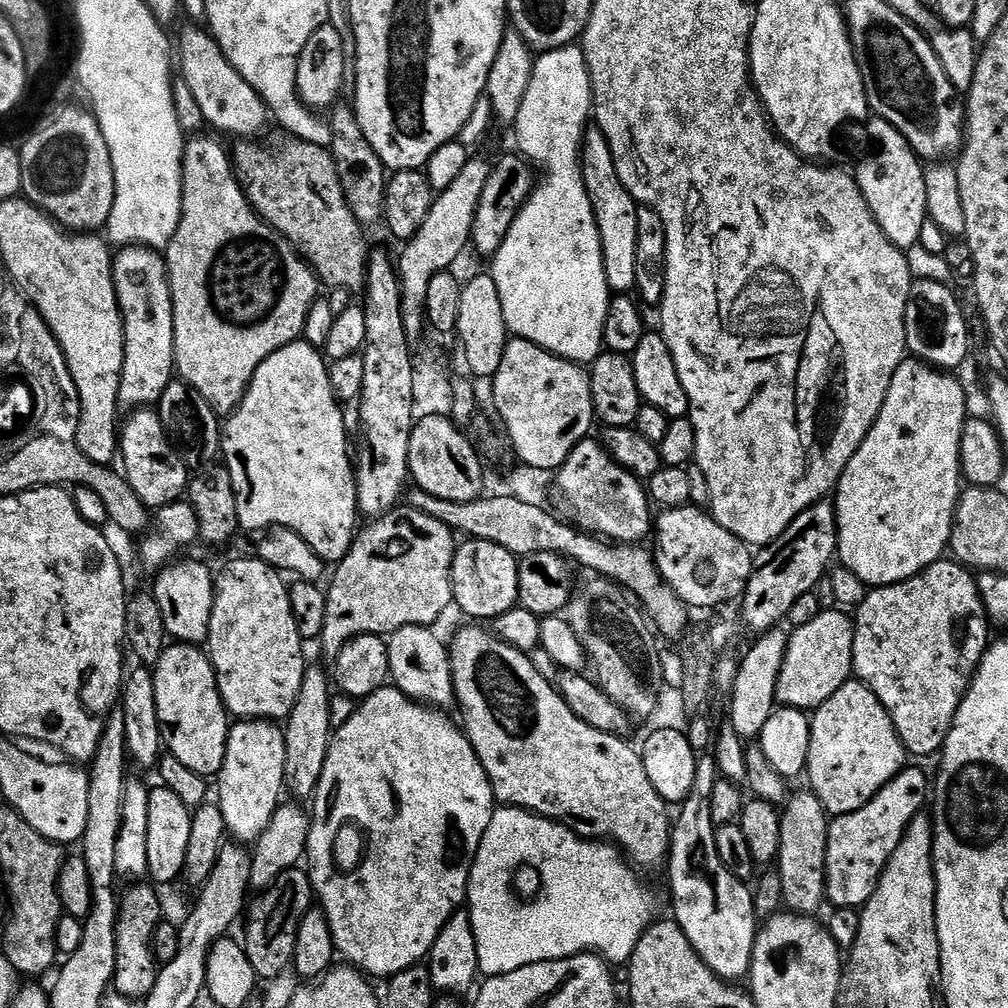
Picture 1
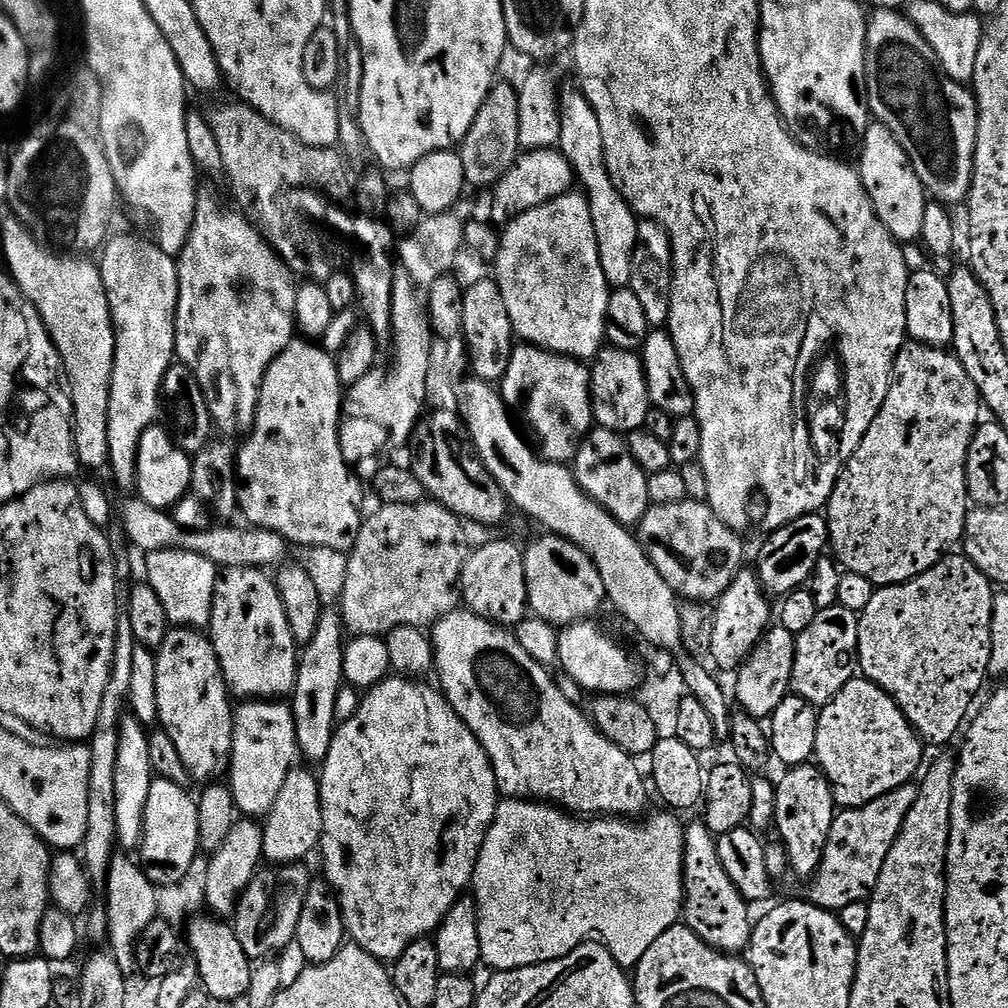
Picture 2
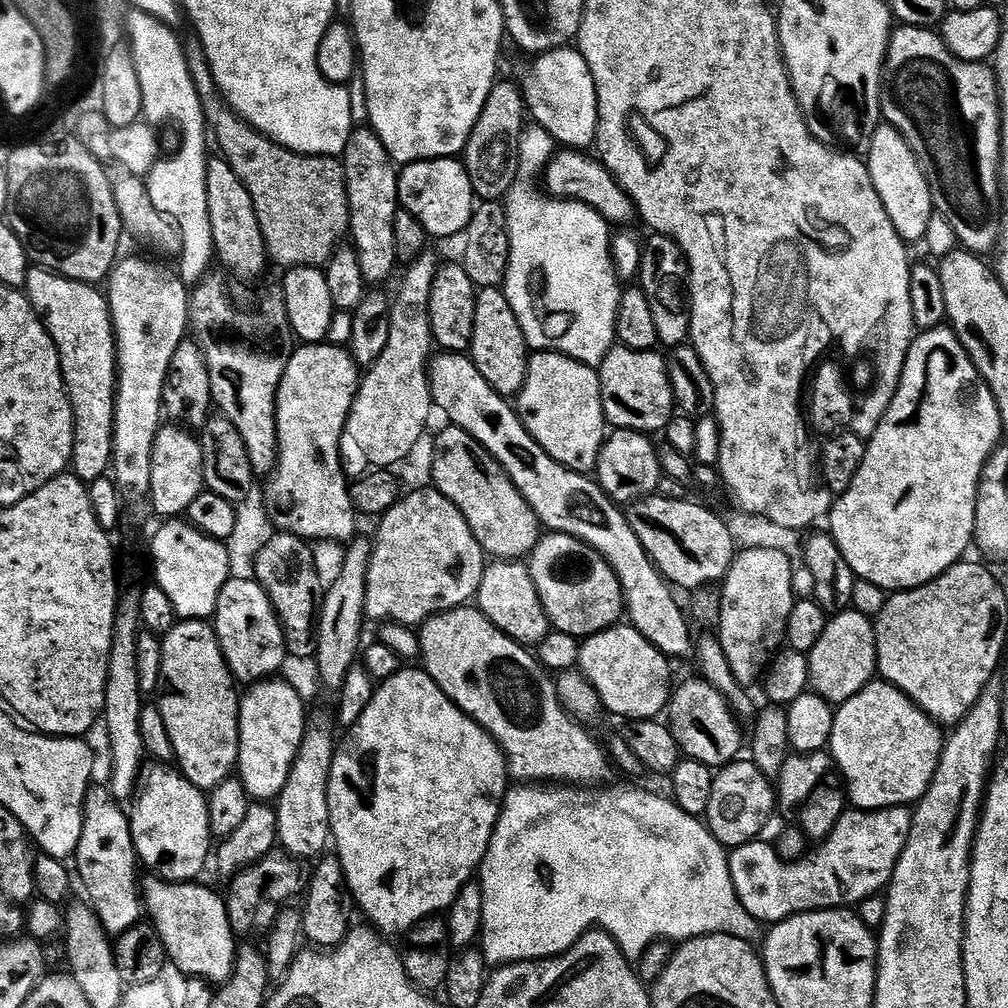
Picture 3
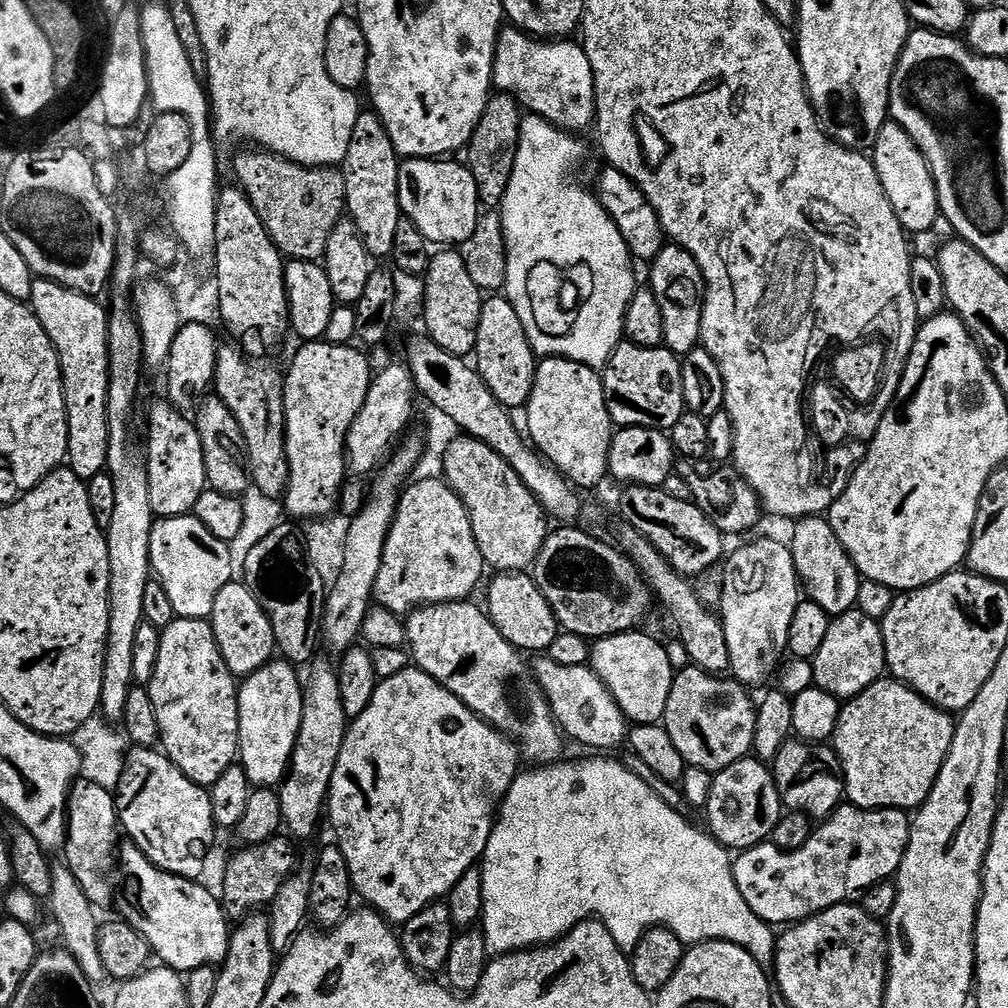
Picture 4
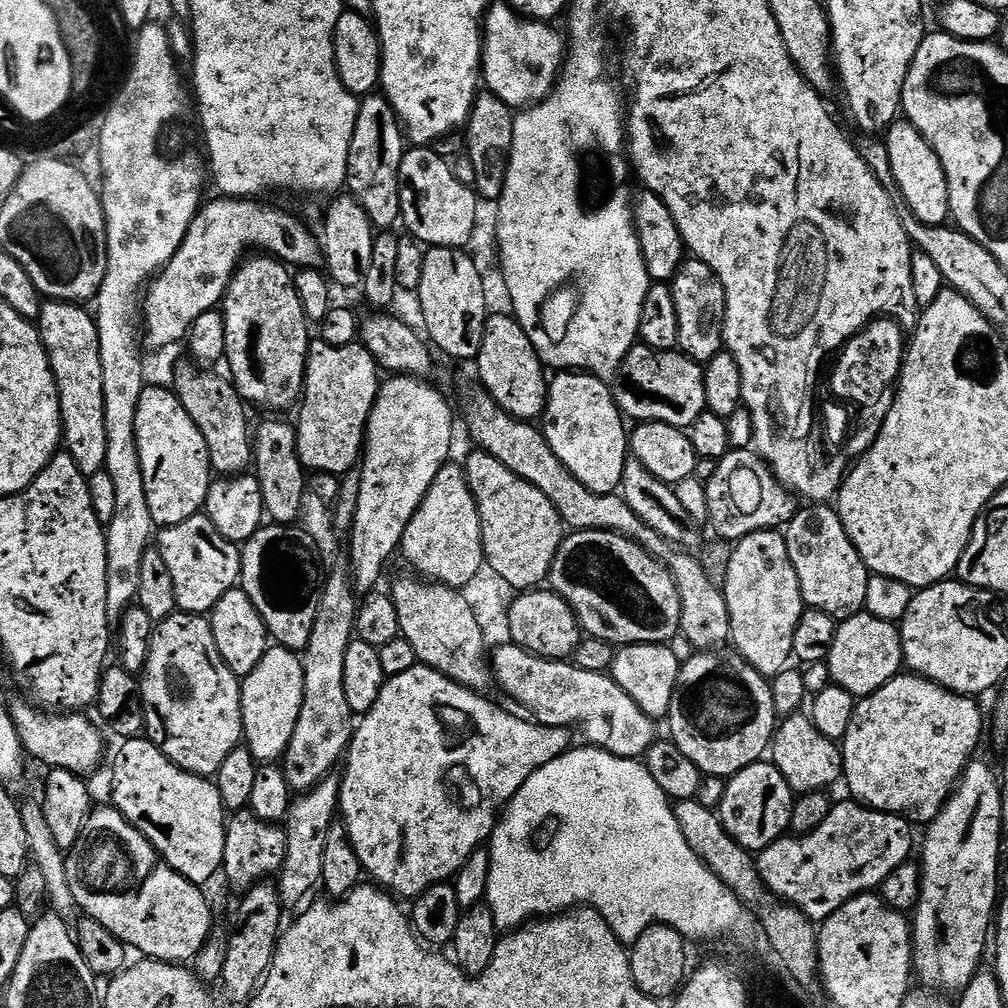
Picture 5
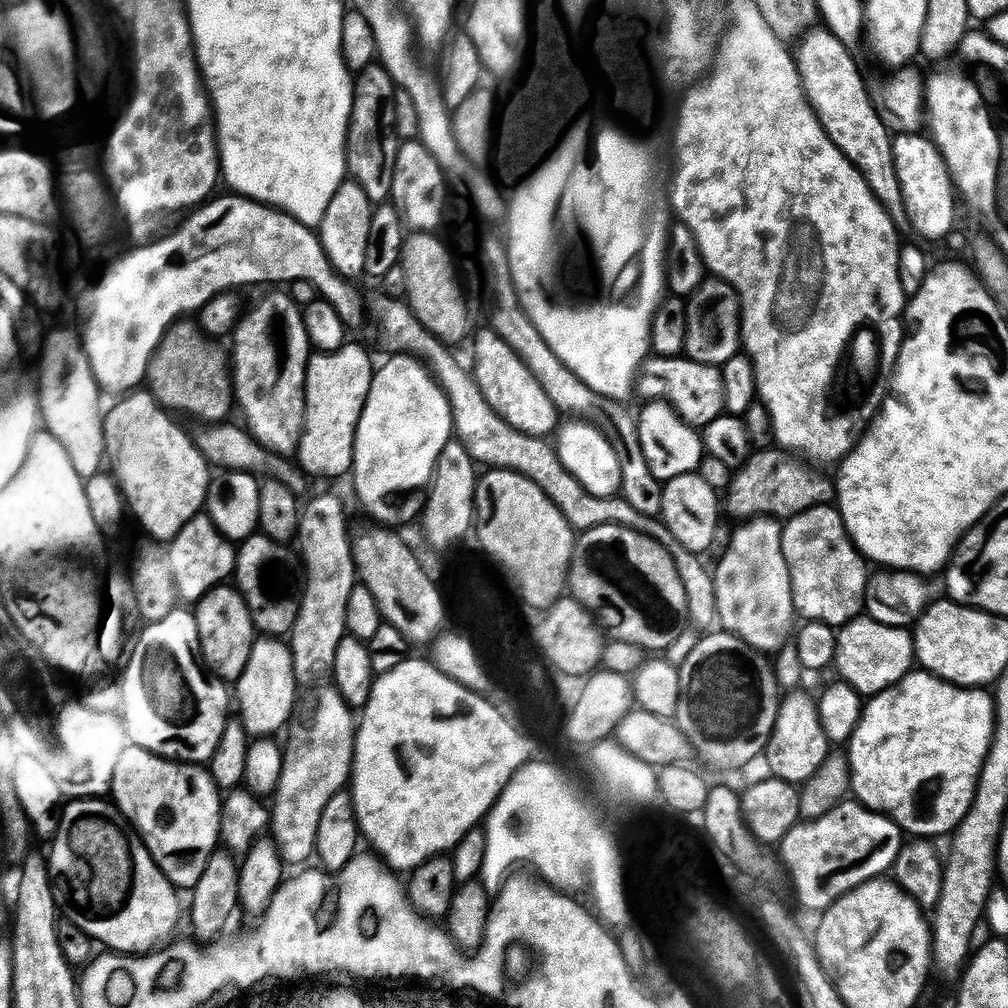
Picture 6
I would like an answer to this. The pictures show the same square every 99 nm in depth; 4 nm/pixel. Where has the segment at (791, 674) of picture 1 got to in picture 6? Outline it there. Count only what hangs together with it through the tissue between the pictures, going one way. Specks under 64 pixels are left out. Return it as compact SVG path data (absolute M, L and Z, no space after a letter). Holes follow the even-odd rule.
M857 618L839 629L835 666L840 672L840 680L861 697L871 698L895 686L913 671L915 660L916 642L908 628L886 626L871 618Z

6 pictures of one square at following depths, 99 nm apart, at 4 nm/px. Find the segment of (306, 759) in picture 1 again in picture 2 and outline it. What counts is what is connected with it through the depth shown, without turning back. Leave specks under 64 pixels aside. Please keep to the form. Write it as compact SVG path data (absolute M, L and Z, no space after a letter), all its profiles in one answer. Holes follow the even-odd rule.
M326 611L321 613L318 630L303 649L297 667L296 691L292 696L297 749L303 757L305 755L316 764L323 763L329 754L336 729L337 698L342 691L342 686L336 680L344 680L346 632L336 632L336 620L340 616L340 612L334 616L328 615Z

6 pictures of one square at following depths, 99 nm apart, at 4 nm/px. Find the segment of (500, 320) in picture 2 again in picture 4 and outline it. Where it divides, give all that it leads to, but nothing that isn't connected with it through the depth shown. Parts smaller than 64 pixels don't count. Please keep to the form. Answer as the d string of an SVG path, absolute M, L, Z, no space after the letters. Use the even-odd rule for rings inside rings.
M489 295L480 306L474 367L486 382L490 394L503 408L515 410L527 405L534 386L537 363L538 357L526 338L526 330L522 326L522 318L518 318L518 310L514 310L507 295Z

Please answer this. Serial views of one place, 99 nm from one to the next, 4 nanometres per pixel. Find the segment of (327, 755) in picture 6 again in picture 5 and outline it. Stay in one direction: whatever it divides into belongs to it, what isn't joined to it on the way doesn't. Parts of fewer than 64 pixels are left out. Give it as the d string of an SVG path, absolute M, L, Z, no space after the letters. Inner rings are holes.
M329 774L306 793L297 795L291 801L286 817L286 858L278 873L278 887L281 905L303 905L308 895L322 881L322 854L326 854L326 838L332 824L337 823L340 806L341 777Z

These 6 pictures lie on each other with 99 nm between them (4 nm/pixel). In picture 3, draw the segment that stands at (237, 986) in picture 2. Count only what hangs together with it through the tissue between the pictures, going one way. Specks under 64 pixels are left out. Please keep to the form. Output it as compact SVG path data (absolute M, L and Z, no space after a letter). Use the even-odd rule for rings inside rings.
M159 878L145 879L142 904L162 938L168 959L177 964L185 977L200 977L212 986L227 982L236 967L238 940L228 921L228 906L200 882L169 882Z

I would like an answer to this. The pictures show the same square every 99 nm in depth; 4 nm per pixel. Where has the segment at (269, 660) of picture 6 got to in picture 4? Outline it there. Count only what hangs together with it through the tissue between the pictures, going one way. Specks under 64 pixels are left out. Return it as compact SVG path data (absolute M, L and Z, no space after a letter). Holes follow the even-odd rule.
M276 658L263 664L251 676L243 677L238 688L238 763L248 776L249 784L256 788L272 788L279 785L288 773L288 764L292 761L292 751L302 726L302 706L304 690L302 680L296 677L297 669L291 663Z

